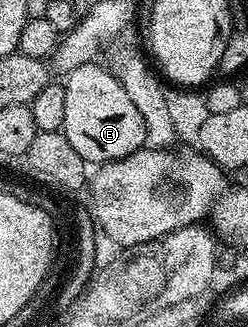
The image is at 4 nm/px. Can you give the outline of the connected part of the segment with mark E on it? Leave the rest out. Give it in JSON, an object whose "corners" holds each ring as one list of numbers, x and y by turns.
{"corners":[[97,62,79,66,78,69,64,77,67,107,63,113,63,131,67,142,75,146,75,151,90,165,100,166,108,164,110,160,122,160,139,149,146,147,143,115,139,114,138,107,127,96,124,87,112,75,108,67,100,68]]}

